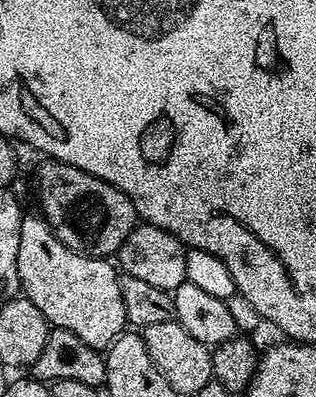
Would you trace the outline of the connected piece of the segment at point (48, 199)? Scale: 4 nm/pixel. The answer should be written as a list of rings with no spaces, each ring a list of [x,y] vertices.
[[[51,158],[43,161],[45,164],[36,172],[36,200],[40,203],[39,215],[54,230],[54,234],[70,250],[83,256],[99,256],[112,258],[117,255],[119,248],[126,241],[127,235],[138,225],[138,217],[130,198],[122,194],[110,182],[102,178],[94,178],[94,174],[86,174],[86,170],[78,170],[74,166],[64,164],[61,160]]]

